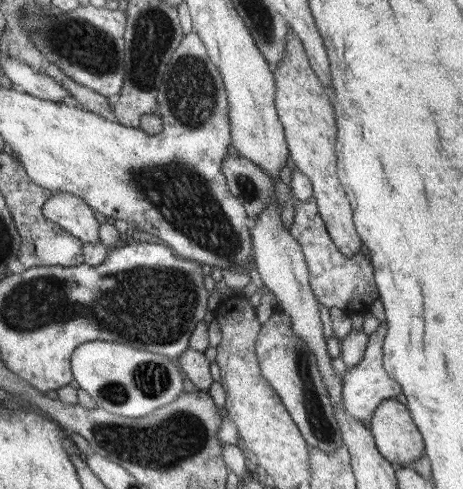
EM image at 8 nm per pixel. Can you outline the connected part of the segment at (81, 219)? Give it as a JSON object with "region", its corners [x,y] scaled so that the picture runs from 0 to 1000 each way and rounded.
{"region":[[[117,391],[91,419],[91,442],[177,499],[212,499],[216,458],[186,415],[156,397]]]}

